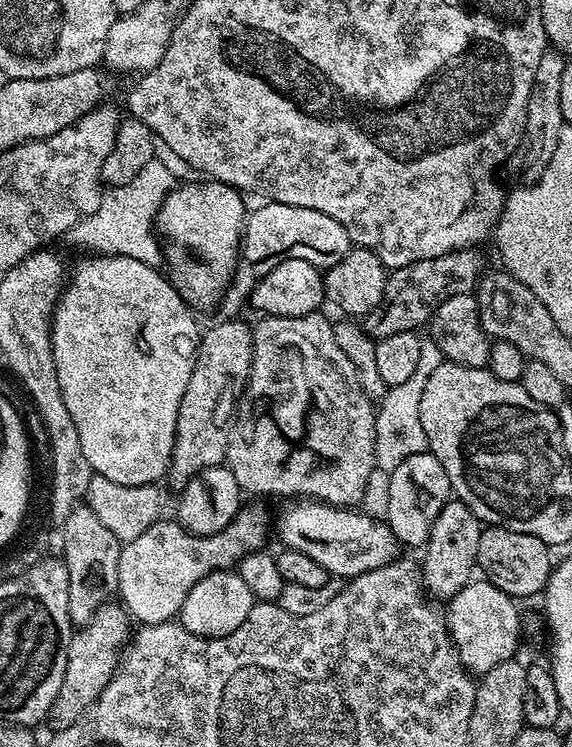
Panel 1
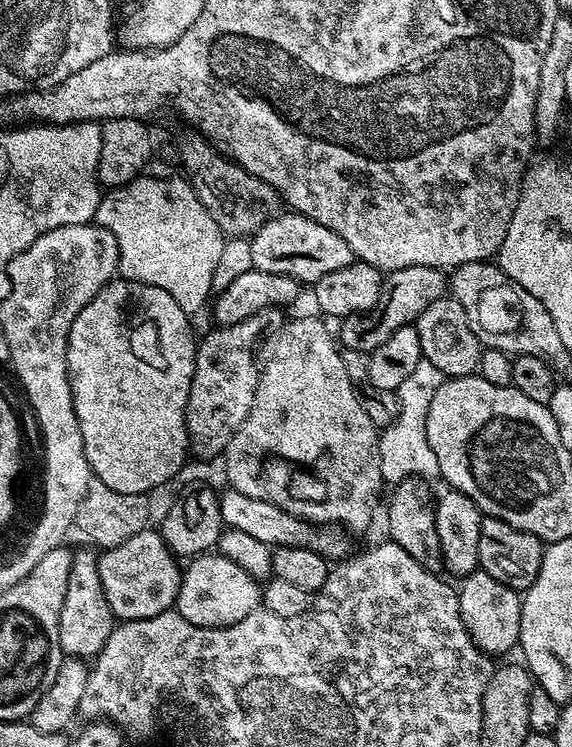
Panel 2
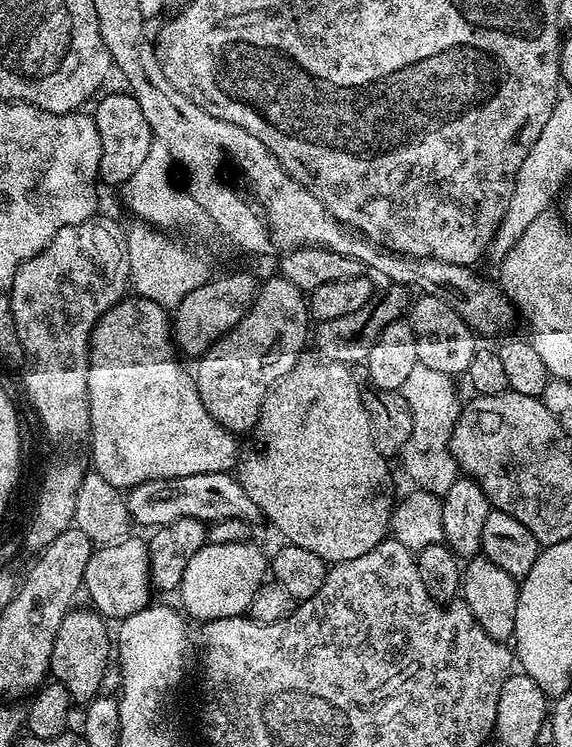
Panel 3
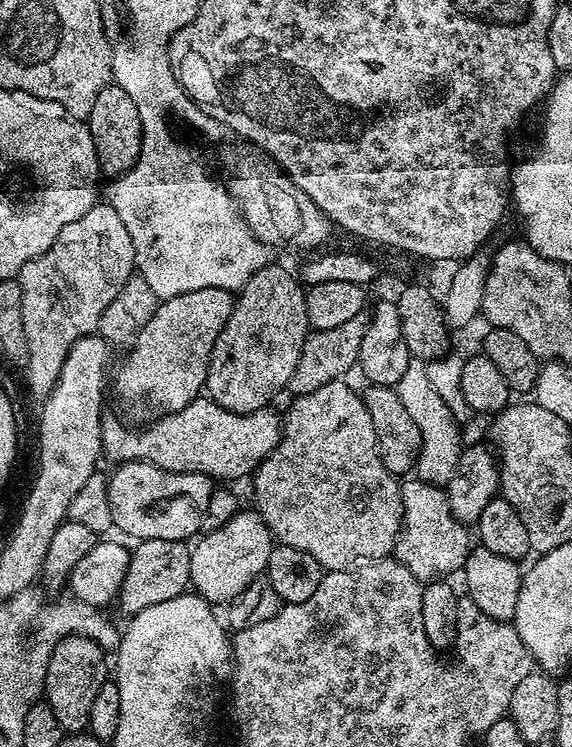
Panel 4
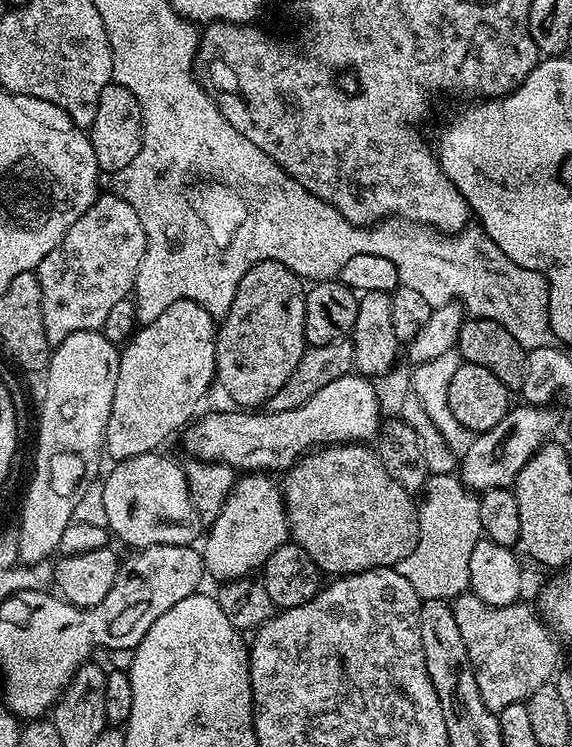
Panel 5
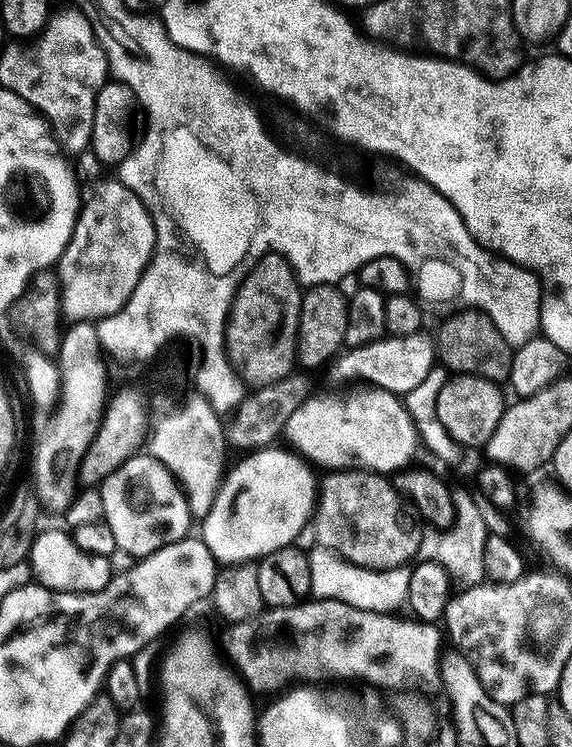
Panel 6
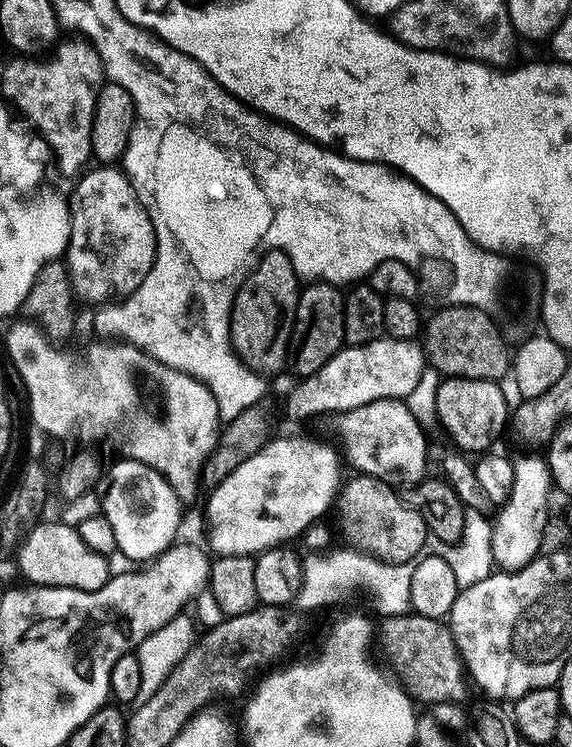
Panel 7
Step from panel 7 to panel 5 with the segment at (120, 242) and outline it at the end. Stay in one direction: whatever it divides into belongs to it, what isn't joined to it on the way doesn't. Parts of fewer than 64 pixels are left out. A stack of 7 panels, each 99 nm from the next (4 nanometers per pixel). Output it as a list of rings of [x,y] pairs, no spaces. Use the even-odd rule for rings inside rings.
[[[97,195],[96,201],[66,230],[62,242],[34,271],[42,290],[48,343],[55,346],[75,331],[103,329],[115,304],[129,299],[148,243],[138,214],[122,197]]]

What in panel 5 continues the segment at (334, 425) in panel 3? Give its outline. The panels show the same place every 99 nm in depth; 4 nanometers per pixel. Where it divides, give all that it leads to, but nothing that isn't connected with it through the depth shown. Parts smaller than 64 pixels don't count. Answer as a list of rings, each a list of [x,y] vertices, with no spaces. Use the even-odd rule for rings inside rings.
[[[364,442],[320,446],[301,456],[291,468],[287,469],[285,476],[288,477],[285,478],[284,484],[282,480],[282,495],[284,509],[288,515],[288,530],[291,539],[298,546],[302,546],[302,550],[306,550],[306,554],[310,554],[312,561],[320,567],[321,573],[328,574],[328,572],[333,572],[331,575],[339,578],[349,576],[352,572],[365,572],[367,568],[391,568],[402,558],[409,556],[414,550],[414,546],[418,542],[418,518],[420,517],[417,501],[401,484],[394,482],[394,478],[390,478],[390,474],[386,474],[386,466],[382,466],[379,451],[375,447],[369,446]]]

